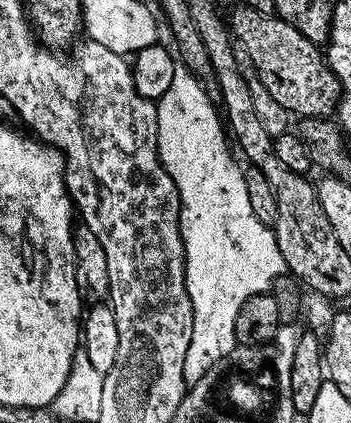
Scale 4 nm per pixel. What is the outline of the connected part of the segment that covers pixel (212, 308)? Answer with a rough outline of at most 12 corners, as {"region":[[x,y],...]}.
{"region":[[177,72],[156,151],[180,197],[194,312],[184,381],[285,273],[207,90]]}

